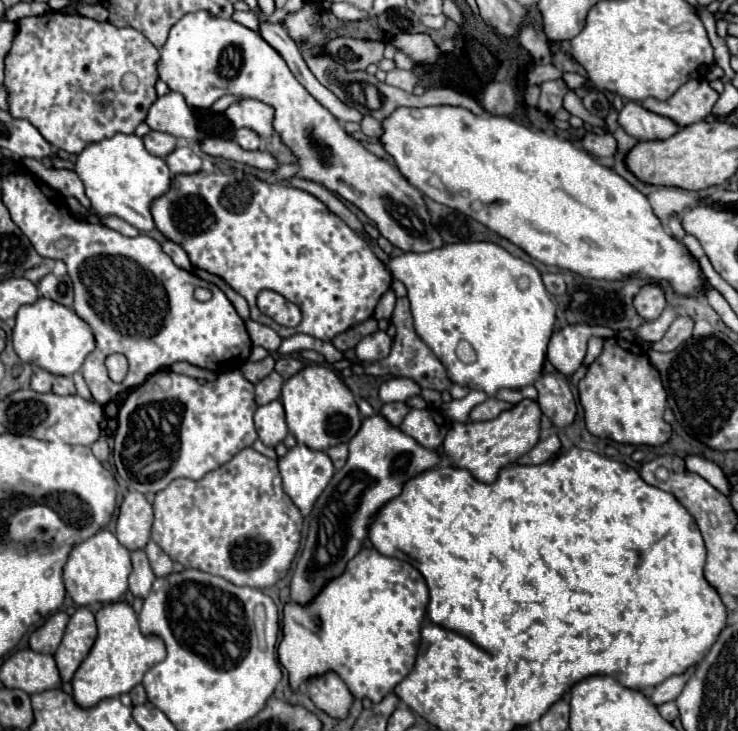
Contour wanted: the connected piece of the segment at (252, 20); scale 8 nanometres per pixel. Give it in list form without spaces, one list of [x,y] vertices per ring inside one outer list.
[[[235,12],[233,20],[239,22],[239,24],[243,24],[245,28],[251,28],[251,30],[259,32],[259,20],[257,20],[257,16],[253,12]]]

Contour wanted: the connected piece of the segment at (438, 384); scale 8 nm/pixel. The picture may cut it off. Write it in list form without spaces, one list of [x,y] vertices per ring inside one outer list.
[[[399,298],[397,300],[397,306],[395,306],[395,312],[391,316],[395,328],[397,328],[397,336],[393,340],[393,348],[391,348],[391,354],[377,362],[377,364],[369,364],[365,366],[365,372],[371,374],[371,376],[399,376],[399,378],[411,378],[419,384],[419,388],[431,388],[431,390],[447,390],[451,386],[449,378],[447,378],[447,372],[443,368],[443,364],[437,360],[437,356],[431,352],[431,348],[427,344],[421,342],[421,338],[415,334],[415,328],[413,328],[413,316],[411,316],[411,310],[409,310],[409,300],[407,298]]]

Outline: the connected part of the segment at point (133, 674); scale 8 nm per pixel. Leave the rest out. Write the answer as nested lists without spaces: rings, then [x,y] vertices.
[[[115,602],[103,606],[97,614],[99,636],[89,652],[89,656],[77,668],[71,686],[73,700],[79,708],[91,708],[105,698],[117,698],[127,694],[131,688],[141,684],[145,672],[165,658],[165,646],[157,636],[143,636],[139,632],[139,622],[133,608],[125,602]]]

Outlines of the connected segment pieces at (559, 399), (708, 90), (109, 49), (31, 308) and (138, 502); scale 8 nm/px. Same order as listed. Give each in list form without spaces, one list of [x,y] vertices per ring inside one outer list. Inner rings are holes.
[[[561,372],[543,374],[535,382],[535,388],[539,392],[541,412],[551,418],[555,428],[565,428],[575,420],[575,398],[571,394],[567,378]]]
[[[689,80],[683,84],[669,100],[661,102],[655,98],[643,100],[643,108],[671,118],[677,126],[689,126],[693,122],[705,120],[711,114],[713,104],[717,102],[719,94],[709,86],[705,80]]]
[[[47,12],[43,16],[17,22],[17,34],[11,52],[5,58],[5,90],[9,114],[31,122],[47,142],[69,154],[79,154],[87,144],[95,144],[115,134],[133,134],[145,122],[151,104],[157,100],[155,84],[159,80],[159,50],[133,28],[115,28],[109,22],[97,22],[85,16]],[[127,74],[137,76],[137,88],[129,92],[123,86]]]
[[[39,298],[35,304],[21,306],[13,328],[13,348],[23,362],[39,366],[55,376],[71,376],[81,370],[83,360],[95,350],[95,338],[87,322],[83,322],[71,308],[55,300]]]
[[[129,492],[119,508],[117,540],[127,550],[143,550],[151,540],[153,508],[141,492]]]

